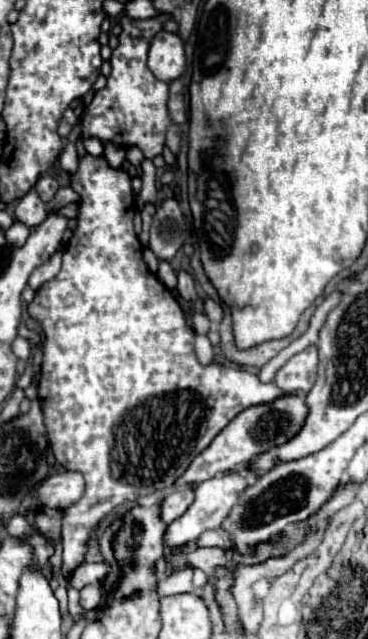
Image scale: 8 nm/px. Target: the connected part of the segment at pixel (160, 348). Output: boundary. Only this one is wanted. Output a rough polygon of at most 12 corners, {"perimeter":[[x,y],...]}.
{"perimeter":[[84,154],[28,314],[50,448],[86,482],[62,574],[286,394],[198,362],[124,166]]}

